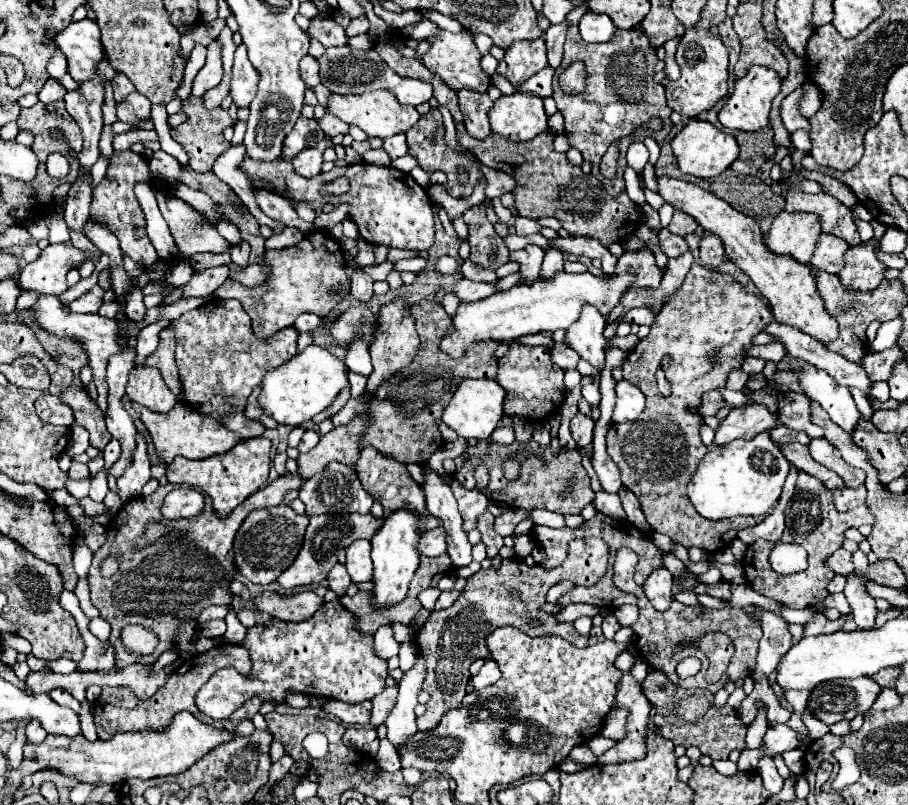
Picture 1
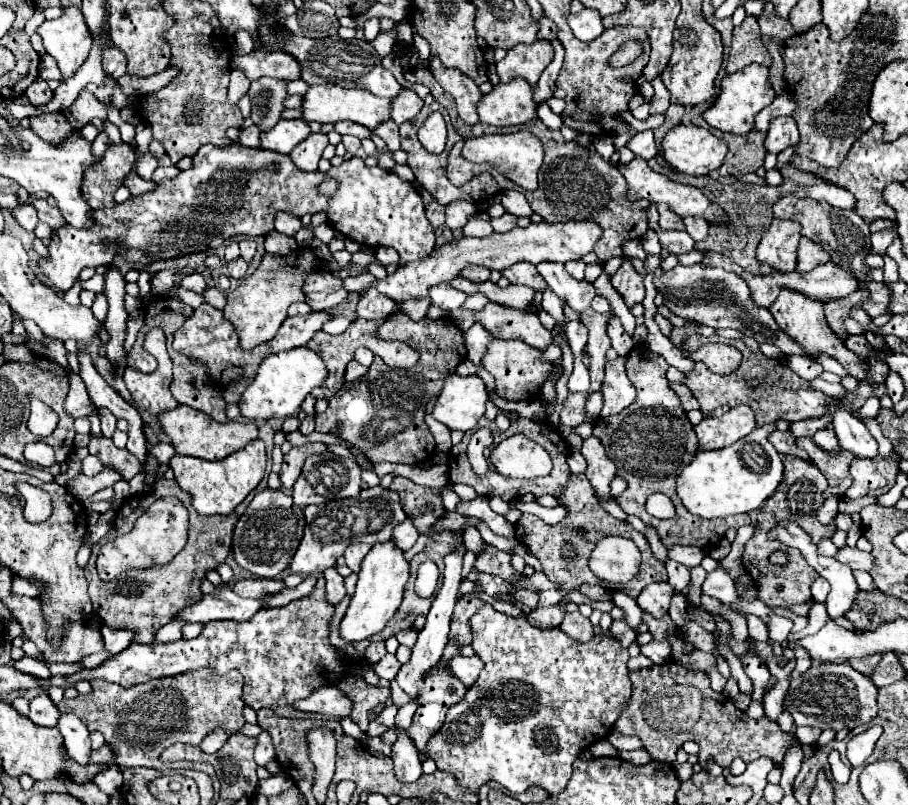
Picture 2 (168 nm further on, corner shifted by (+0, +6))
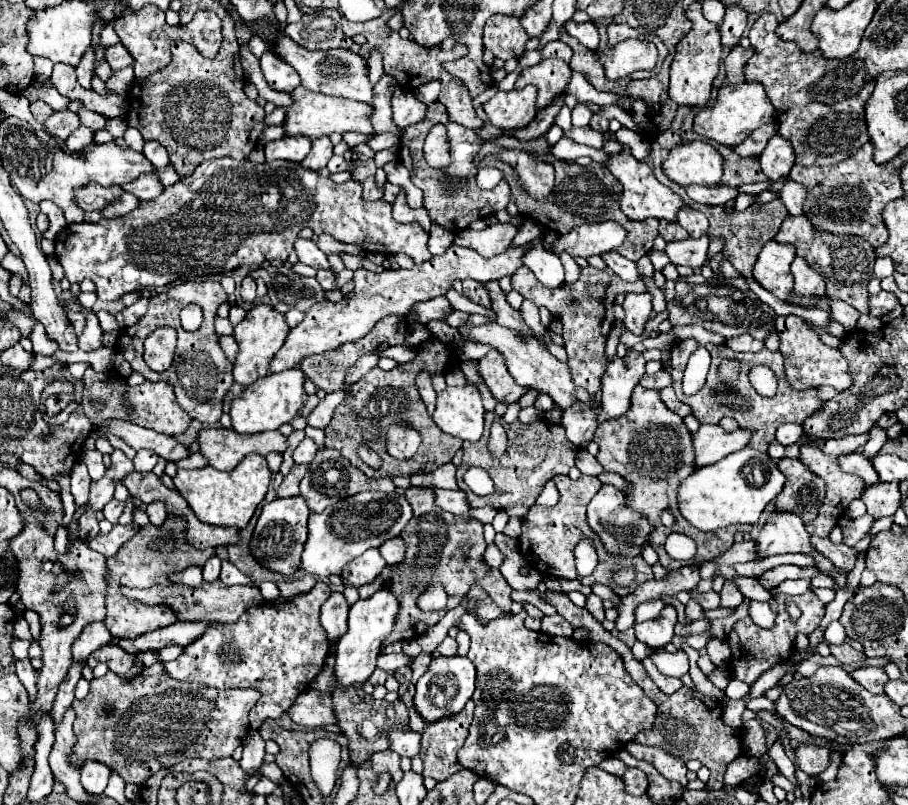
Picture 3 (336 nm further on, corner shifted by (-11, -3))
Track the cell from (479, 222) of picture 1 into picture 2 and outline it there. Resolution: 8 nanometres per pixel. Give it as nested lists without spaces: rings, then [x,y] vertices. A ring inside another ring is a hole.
[[[467,266],[467,270],[461,272],[461,278],[471,280],[471,282],[485,282],[485,280],[489,280],[489,274],[491,272],[483,266]]]

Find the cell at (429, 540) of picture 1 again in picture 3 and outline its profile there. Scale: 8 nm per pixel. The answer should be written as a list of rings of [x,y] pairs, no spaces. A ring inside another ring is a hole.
[[[402,537],[388,539],[388,541],[380,547],[380,553],[382,553],[382,557],[386,559],[388,565],[400,563],[400,561],[406,557],[406,543],[402,543]]]

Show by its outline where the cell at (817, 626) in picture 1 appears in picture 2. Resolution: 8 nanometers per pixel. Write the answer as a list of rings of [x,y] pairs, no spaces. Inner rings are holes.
[[[771,614],[767,620],[767,628],[769,628],[771,642],[783,642],[783,640],[787,640],[787,634],[791,632],[793,622],[789,618],[779,618],[779,616]]]

